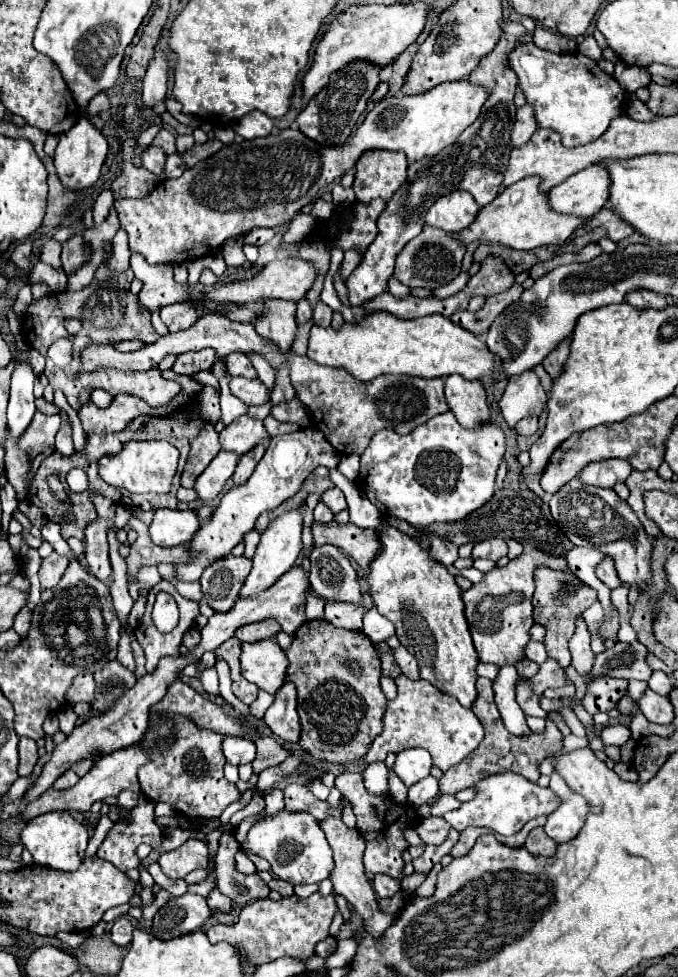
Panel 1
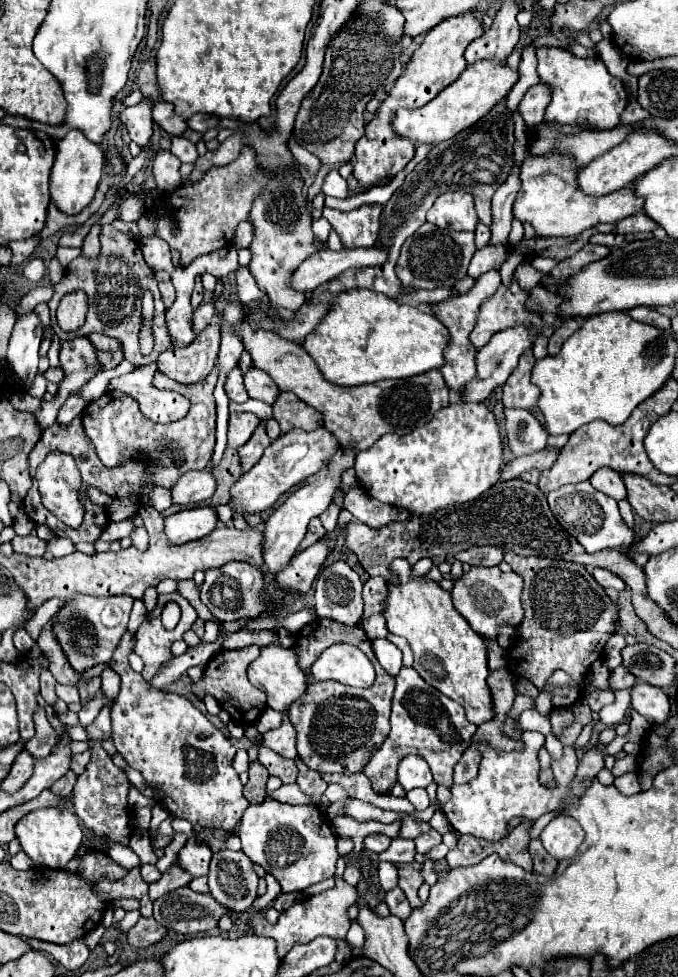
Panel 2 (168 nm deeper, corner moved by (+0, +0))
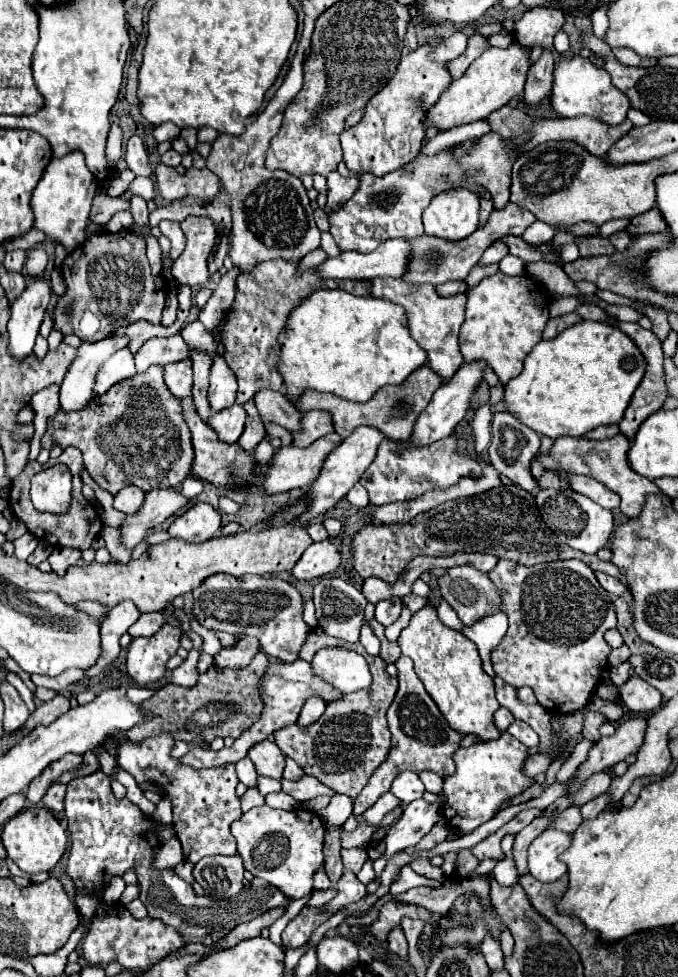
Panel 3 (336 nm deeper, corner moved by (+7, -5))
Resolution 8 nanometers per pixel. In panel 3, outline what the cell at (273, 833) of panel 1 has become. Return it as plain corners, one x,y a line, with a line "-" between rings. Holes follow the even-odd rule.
266,804
248,810
232,824
232,836
238,842
238,854
244,868
256,878
276,884
276,888
280,888
292,900
312,892
314,872
324,864
324,834
326,828
314,812
304,810
304,820
300,820
294,810
274,810

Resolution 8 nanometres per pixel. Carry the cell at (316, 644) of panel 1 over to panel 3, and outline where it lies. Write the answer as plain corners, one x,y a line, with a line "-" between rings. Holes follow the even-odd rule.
314,628
308,634
308,640
304,642
300,650
300,658
310,662
312,656
326,646
346,648
346,650
354,650
362,654
372,672
370,688
346,694
344,698
328,704
324,716
316,724
312,724
312,728
300,730
296,728
296,724
282,728
280,732
274,734
274,742
286,756
290,756
304,770
304,774
314,776
316,780
332,788
336,794
346,794
350,798
356,798
360,790
368,784
374,770
388,758
388,752
392,748
392,736
386,722
386,710
396,696
398,680
386,672
386,662
380,656
370,656
360,642
348,644
344,640
336,640
320,632
320,628

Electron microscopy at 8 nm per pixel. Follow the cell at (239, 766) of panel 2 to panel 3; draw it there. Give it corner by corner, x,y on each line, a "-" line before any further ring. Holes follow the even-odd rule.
248,758
236,762
236,772
238,772
238,778
240,778
242,784
246,784
248,788
250,788
250,786
258,788
258,774
256,774
254,764
252,764

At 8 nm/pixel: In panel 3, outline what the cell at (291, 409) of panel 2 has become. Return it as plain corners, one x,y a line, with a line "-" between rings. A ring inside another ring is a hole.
310,410
302,414
302,424
304,432
294,434
294,444
296,446
310,446
312,440
318,440
320,436
326,436
334,432
332,416
326,410

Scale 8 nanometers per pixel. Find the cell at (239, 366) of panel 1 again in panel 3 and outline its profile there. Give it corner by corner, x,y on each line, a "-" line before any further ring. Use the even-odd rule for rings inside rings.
260,392
260,396
256,396
254,402
262,422
278,424
288,432
302,430
302,424
300,424
302,414
288,400
284,400
282,392

